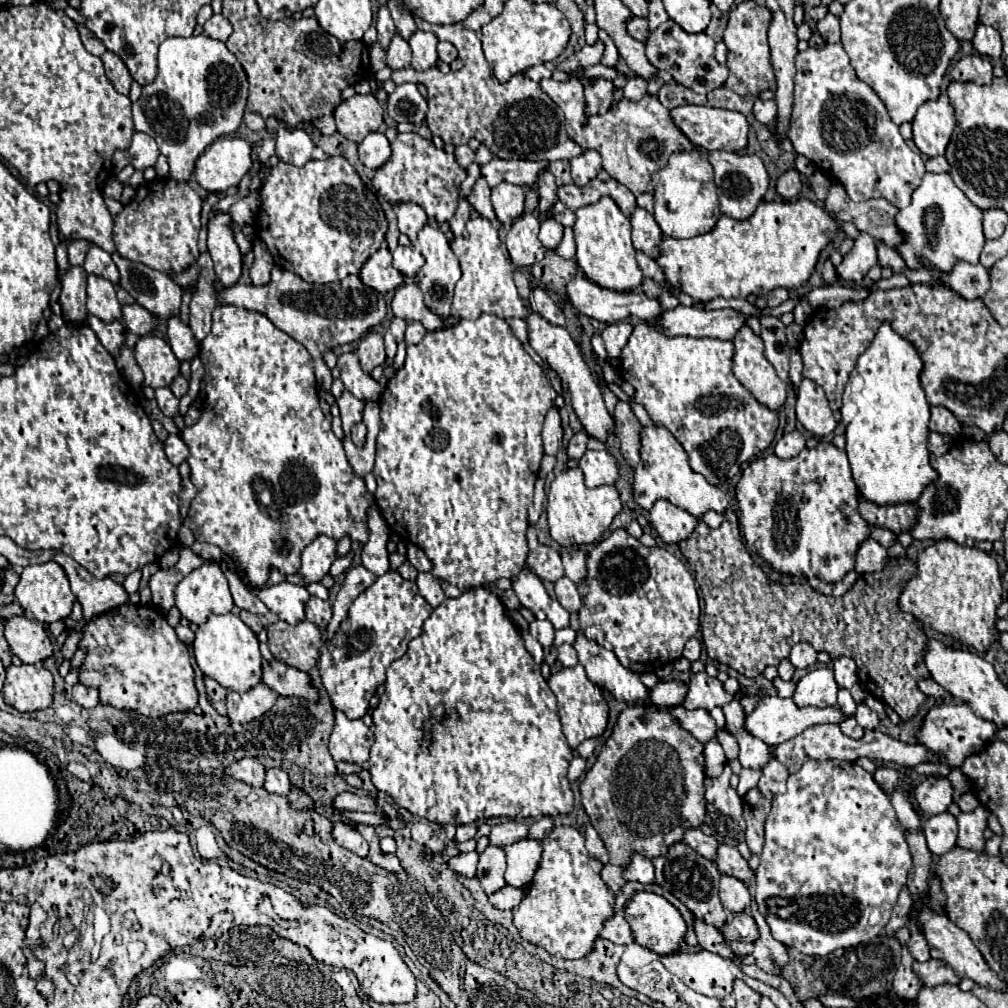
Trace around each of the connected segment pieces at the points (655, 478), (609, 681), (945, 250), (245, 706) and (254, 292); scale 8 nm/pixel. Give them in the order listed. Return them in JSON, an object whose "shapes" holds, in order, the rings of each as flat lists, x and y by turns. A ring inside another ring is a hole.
{"shapes":[[[660,425,642,427,640,443,642,443,640,463,634,469,634,499,642,509,650,511,658,499,666,499,676,507,692,513,696,519,700,519,710,509,716,513,726,511,728,497,716,485,710,485,702,475,690,469,686,451,666,427]],[[582,631,576,633,574,649,578,653,578,661,586,669,588,679,598,687,608,689,618,701,628,703,648,697,648,689,642,685,640,675,622,667,612,651,586,639]],[[948,173,924,175,922,185,912,195,912,203,898,211,896,227,902,235,898,253,906,261,908,269,926,269,924,261,928,261,932,269,948,273,958,261,980,261,984,247,982,211,966,199]],[[258,683,256,687,252,687,244,693,228,691,228,695,226,695,228,717,234,723,248,723,248,721,264,715,276,703,276,697,278,695,264,683]],[[274,267,272,281,262,287,242,285,242,283,224,287,216,281,216,297,220,303,244,307,248,311,258,311,266,315,280,331,288,333,298,343,302,343,314,359,314,373,316,373,320,391,324,393,330,393,334,377,328,371,326,363,322,361,322,353,338,345,346,345,360,339,364,333,368,333,386,317,384,295,380,293,380,299,378,299,378,291,366,287,358,275,348,275,344,281,332,283,332,299,330,299,330,283,314,287,312,283,302,281,294,273,282,267],[330,307,332,307,332,313,330,313]]]}

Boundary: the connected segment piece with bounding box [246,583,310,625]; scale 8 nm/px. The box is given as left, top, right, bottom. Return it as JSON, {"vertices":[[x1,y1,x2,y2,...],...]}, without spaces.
{"vertices":[[246,583,246,587,282,621,296,625,304,619,304,605,310,597,310,593,304,587,292,583,278,583,264,587,254,587,252,583]]}

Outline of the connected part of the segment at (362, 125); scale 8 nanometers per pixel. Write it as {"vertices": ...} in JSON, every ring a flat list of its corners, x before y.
{"vertices":[[372,93,354,95,334,109,338,133,356,143,360,143,366,135,378,131,378,127,384,123,382,115,384,109,380,107,380,103]]}

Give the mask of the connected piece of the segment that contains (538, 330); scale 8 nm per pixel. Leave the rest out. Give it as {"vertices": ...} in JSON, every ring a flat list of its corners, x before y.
{"vertices":[[528,313,528,317,524,317,524,321,528,323,528,341,532,345,532,349,542,357,542,361,546,361,550,365,550,369,554,369,560,377,562,383,568,385,570,395,572,395,572,405,574,411,578,415,578,419,582,421,586,433,598,441,606,441,608,433,614,427,614,421,610,417,610,413,606,411,602,393,588,369,588,365,582,359,582,353,576,345,576,341,570,337,570,333,566,331,566,327,556,327,552,323,548,323,542,315,536,313]]}

